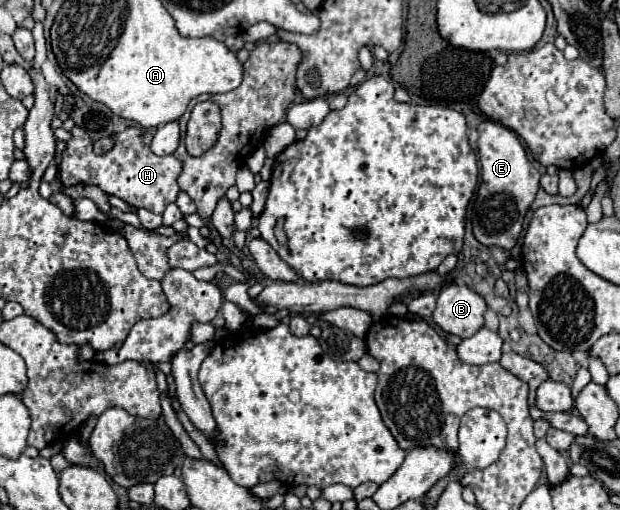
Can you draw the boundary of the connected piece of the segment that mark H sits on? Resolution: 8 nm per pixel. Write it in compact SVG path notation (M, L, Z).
M75 127L71 131L71 141L67 141L67 149L63 151L63 161L59 167L59 177L63 185L77 185L77 183L89 183L99 185L107 195L117 195L125 203L133 207L145 207L153 213L163 213L169 203L177 199L181 193L181 187L177 185L177 177L181 173L181 161L173 155L155 155L149 149L151 133L143 127L127 127L113 135L115 145L105 155L95 155L91 147L89 135Z

